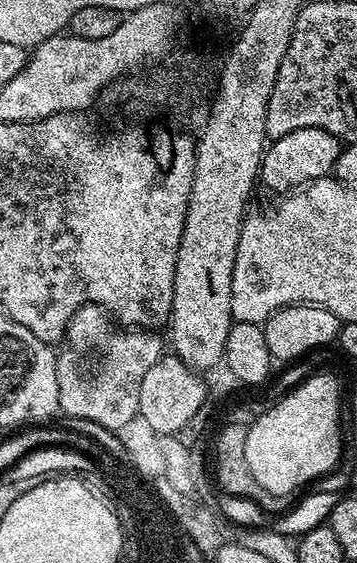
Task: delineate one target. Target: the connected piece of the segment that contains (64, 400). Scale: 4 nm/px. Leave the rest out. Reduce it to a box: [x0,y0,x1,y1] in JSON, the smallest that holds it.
[56,304,165,432]

